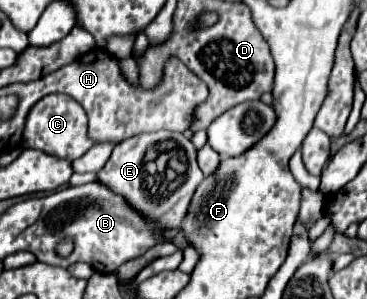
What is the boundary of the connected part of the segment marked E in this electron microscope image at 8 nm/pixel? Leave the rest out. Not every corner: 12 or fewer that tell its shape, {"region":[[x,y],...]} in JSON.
{"region":[[183,133],[117,145],[97,179],[157,227],[181,225],[203,173]]}

